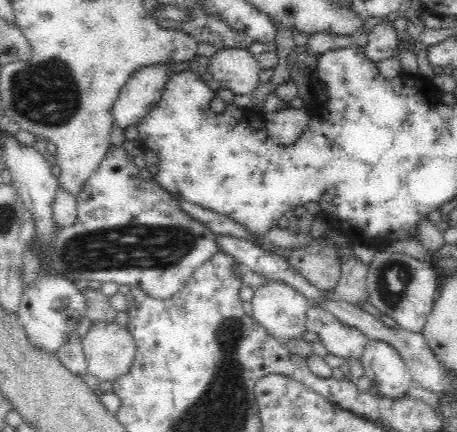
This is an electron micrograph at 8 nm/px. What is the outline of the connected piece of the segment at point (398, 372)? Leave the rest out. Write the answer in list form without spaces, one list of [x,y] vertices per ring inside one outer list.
[[[370,339],[360,361],[363,374],[378,386],[380,396],[406,396],[406,390],[414,380],[392,345],[386,341]]]

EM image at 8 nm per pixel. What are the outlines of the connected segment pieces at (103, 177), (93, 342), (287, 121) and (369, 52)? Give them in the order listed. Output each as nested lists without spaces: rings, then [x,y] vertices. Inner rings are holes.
[[[111,144],[98,168],[88,177],[81,193],[77,196],[77,219],[69,227],[59,227],[54,240],[45,252],[48,271],[62,275],[72,282],[85,284],[96,280],[116,282],[120,285],[138,287],[149,298],[168,300],[178,294],[194,271],[210,256],[219,252],[214,243],[214,233],[184,213],[178,200],[154,180],[144,180],[133,166],[133,154],[125,144]]]
[[[116,322],[93,324],[82,338],[88,374],[113,383],[129,373],[136,358],[136,344],[127,328]]]
[[[290,106],[278,110],[278,112],[265,113],[263,116],[267,136],[271,138],[272,142],[282,146],[294,144],[302,136],[305,128],[309,123],[309,116],[306,109],[303,107],[294,109]]]
[[[390,20],[384,21],[372,28],[369,32],[369,39],[363,47],[366,59],[378,64],[383,60],[392,58],[398,54],[398,40],[396,32],[390,25]]]

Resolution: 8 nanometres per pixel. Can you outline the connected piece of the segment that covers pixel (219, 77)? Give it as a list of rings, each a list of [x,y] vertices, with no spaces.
[[[223,48],[209,58],[209,74],[220,83],[221,88],[231,90],[235,95],[252,96],[259,84],[260,67],[257,58],[243,48]]]

